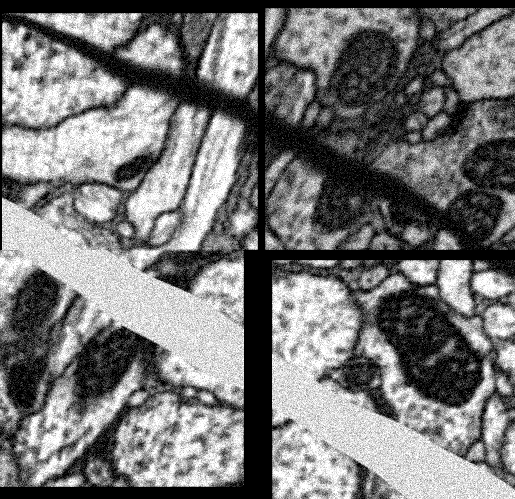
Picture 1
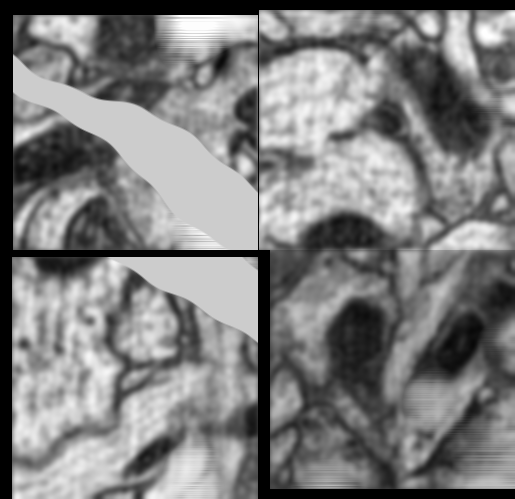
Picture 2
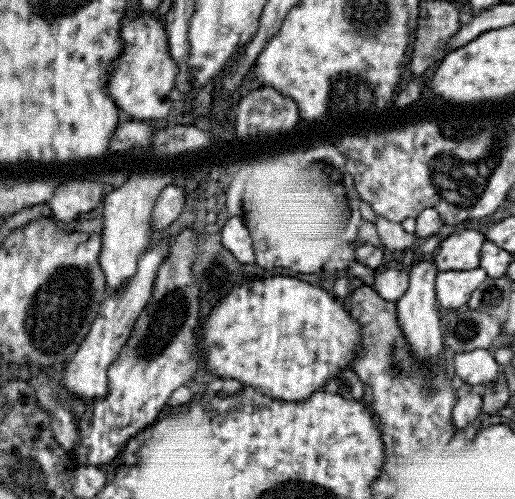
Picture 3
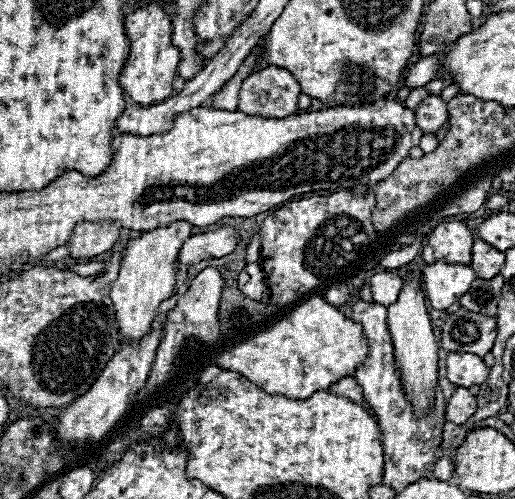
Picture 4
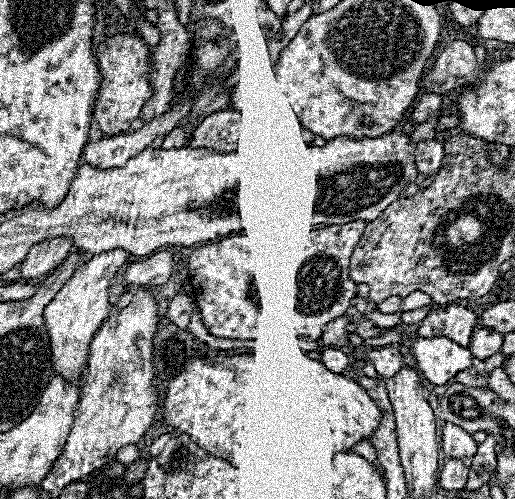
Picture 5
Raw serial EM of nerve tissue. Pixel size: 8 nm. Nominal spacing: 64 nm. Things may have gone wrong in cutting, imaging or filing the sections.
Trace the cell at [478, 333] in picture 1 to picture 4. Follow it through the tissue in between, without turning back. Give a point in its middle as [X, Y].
[410, 444]

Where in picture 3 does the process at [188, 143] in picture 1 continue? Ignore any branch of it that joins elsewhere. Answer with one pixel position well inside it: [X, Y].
[127, 231]

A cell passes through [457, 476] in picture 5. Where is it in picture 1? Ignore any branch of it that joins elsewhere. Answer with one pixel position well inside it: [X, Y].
[495, 415]

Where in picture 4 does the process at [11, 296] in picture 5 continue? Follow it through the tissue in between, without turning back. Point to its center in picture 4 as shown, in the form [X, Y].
[87, 269]

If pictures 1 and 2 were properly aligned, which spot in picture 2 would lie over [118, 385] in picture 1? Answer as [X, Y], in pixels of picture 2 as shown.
[461, 383]

